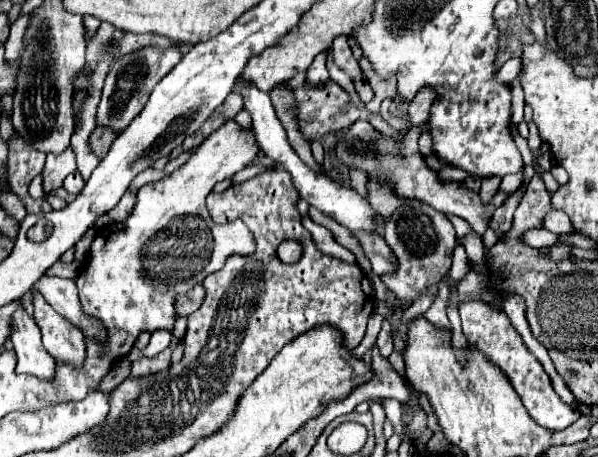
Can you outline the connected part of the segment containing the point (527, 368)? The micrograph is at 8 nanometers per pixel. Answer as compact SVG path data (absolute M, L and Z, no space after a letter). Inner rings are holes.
M469 300L469 304L461 304L459 314L463 320L463 334L467 336L467 340L473 346L479 346L479 350L493 364L497 364L505 372L505 376L509 376L509 380L511 380L513 388L517 390L517 394L521 396L529 416L537 424L541 424L549 430L563 430L579 418L579 414L571 406L561 402L561 398L555 394L547 372L543 370L539 360L527 350L527 346L523 344L523 338L519 336L519 332L515 332L515 328L511 326L511 322L503 310L493 308L489 302L483 302L483 300Z

